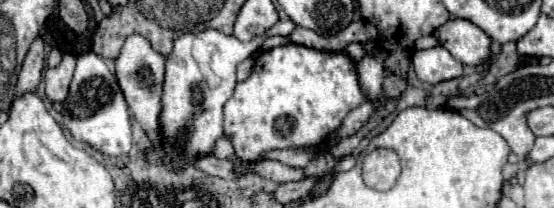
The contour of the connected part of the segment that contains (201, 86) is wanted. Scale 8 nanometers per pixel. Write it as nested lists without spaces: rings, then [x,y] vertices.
[[[208,29],[202,33],[186,33],[174,41],[172,53],[166,57],[164,93],[162,93],[162,131],[168,137],[168,145],[148,153],[148,161],[158,163],[168,159],[180,167],[186,167],[192,157],[210,153],[216,139],[222,135],[222,107],[232,97],[236,85],[236,65],[248,59],[262,39],[250,43],[238,41],[234,35]]]

